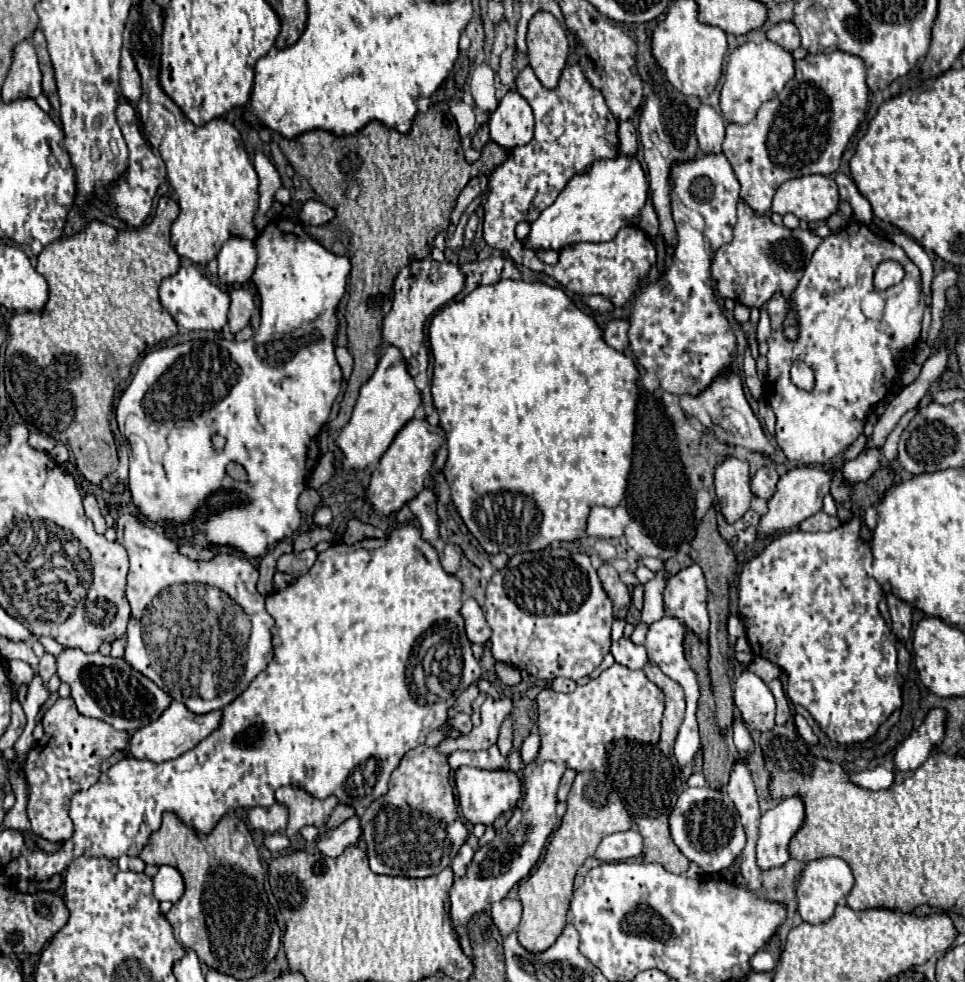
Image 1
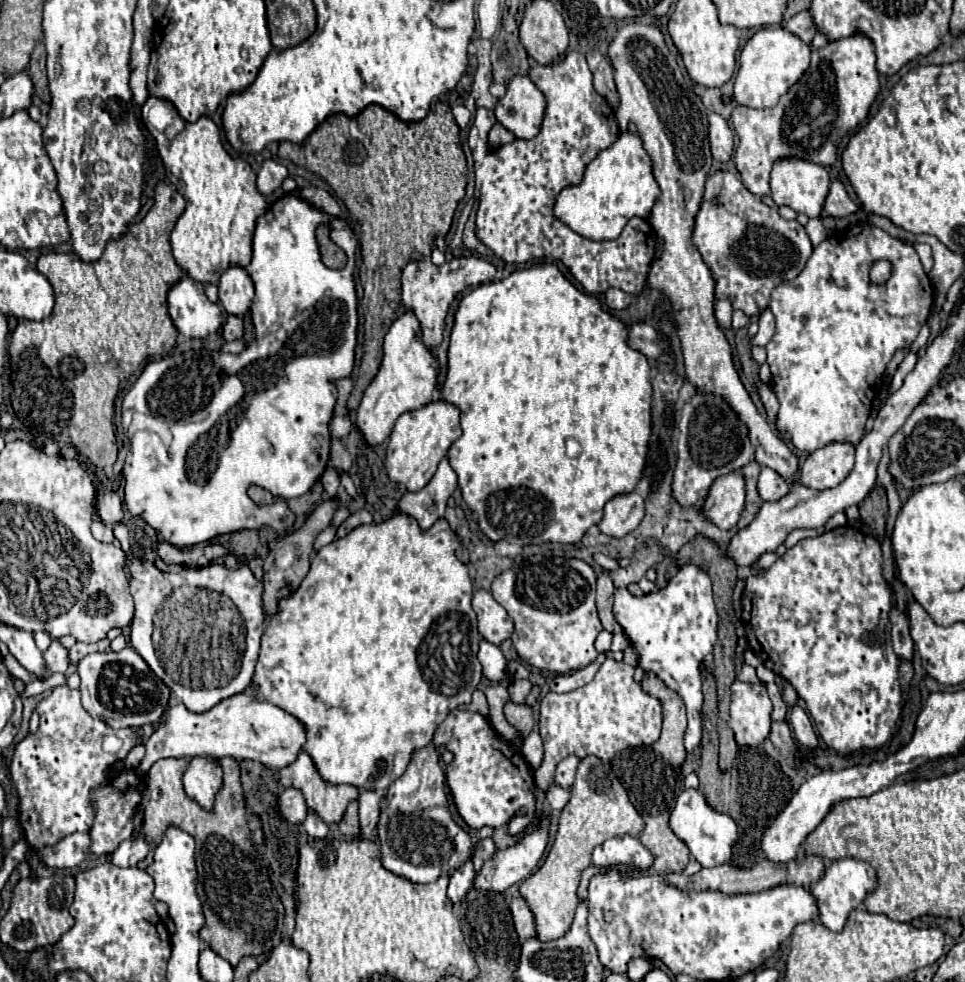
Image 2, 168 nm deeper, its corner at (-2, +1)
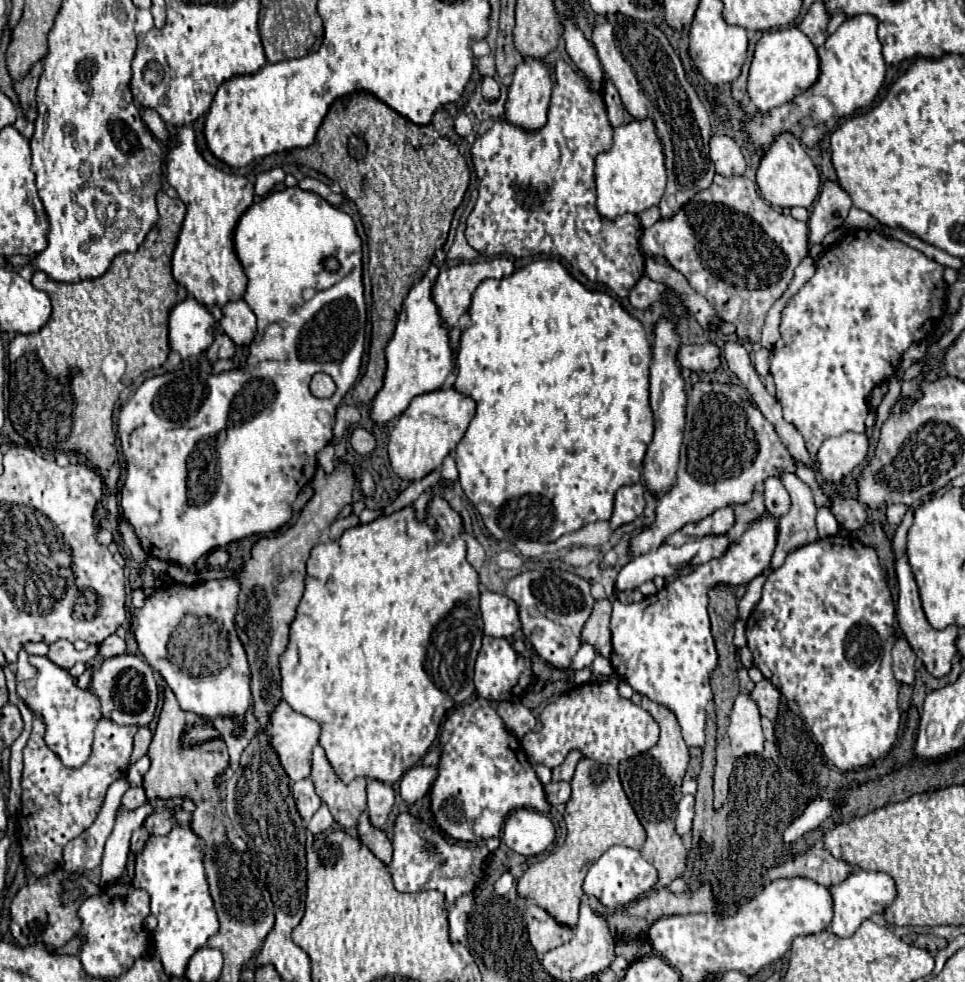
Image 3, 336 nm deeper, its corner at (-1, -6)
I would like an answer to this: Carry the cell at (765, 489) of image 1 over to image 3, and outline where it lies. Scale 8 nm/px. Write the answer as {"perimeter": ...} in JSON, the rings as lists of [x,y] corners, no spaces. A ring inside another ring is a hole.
{"perimeter":[[[769,478],[765,480],[765,508],[771,516],[779,518],[785,512],[789,512],[791,508],[791,500],[789,494],[785,490],[785,486],[781,484],[779,478]]]}

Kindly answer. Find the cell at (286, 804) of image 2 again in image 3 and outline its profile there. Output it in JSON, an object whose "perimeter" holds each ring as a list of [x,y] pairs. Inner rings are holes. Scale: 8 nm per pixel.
{"perimeter":[[[305,778],[305,780],[299,780],[293,784],[293,798],[295,798],[295,804],[297,804],[297,810],[301,814],[301,818],[307,822],[315,812],[317,808],[321,806],[321,798],[317,796],[317,790],[315,790],[315,784]]]}

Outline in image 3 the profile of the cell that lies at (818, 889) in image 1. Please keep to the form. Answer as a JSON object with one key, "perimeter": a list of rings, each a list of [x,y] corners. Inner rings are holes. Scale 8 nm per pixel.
{"perimeter":[[[855,870],[845,882],[831,888],[831,896],[833,896],[833,910],[835,910],[831,930],[837,936],[847,938],[861,926],[863,920],[871,918],[873,914],[883,914],[885,908],[897,898],[897,890],[895,890],[895,882],[889,874]]]}

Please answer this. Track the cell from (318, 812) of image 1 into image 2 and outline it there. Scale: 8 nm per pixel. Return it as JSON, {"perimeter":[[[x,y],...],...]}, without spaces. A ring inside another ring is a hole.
{"perimeter":[[[300,753],[294,763],[278,771],[278,783],[282,787],[302,789],[308,811],[318,813],[326,823],[338,823],[346,805],[358,797],[358,789],[352,785],[328,785],[322,781],[306,753]]]}

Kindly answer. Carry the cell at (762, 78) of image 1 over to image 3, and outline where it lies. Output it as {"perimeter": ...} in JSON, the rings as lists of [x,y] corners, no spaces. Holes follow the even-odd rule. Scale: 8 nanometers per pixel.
{"perimeter":[[[797,26],[771,30],[771,32],[763,32],[763,36],[755,46],[753,62],[749,68],[747,92],[751,96],[751,102],[761,112],[767,112],[775,106],[793,100],[793,96],[799,96],[801,92],[805,92],[805,88],[813,88],[817,76],[819,76],[817,48],[809,40],[809,36],[805,36]]]}

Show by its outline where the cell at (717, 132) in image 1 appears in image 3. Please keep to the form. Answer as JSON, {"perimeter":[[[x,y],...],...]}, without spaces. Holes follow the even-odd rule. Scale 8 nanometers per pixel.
{"perimeter":[[[715,134],[711,138],[711,160],[715,164],[715,172],[721,176],[743,176],[745,172],[745,158],[735,144],[733,138],[725,134]]]}

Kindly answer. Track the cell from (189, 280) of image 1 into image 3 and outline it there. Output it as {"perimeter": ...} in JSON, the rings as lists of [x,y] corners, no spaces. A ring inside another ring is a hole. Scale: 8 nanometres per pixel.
{"perimeter":[[[189,296],[187,300],[179,302],[171,310],[171,316],[169,316],[169,346],[171,346],[171,350],[179,352],[183,360],[187,360],[189,356],[197,356],[213,344],[213,328],[215,328],[215,320],[213,320],[211,312],[205,310],[195,298]]]}

